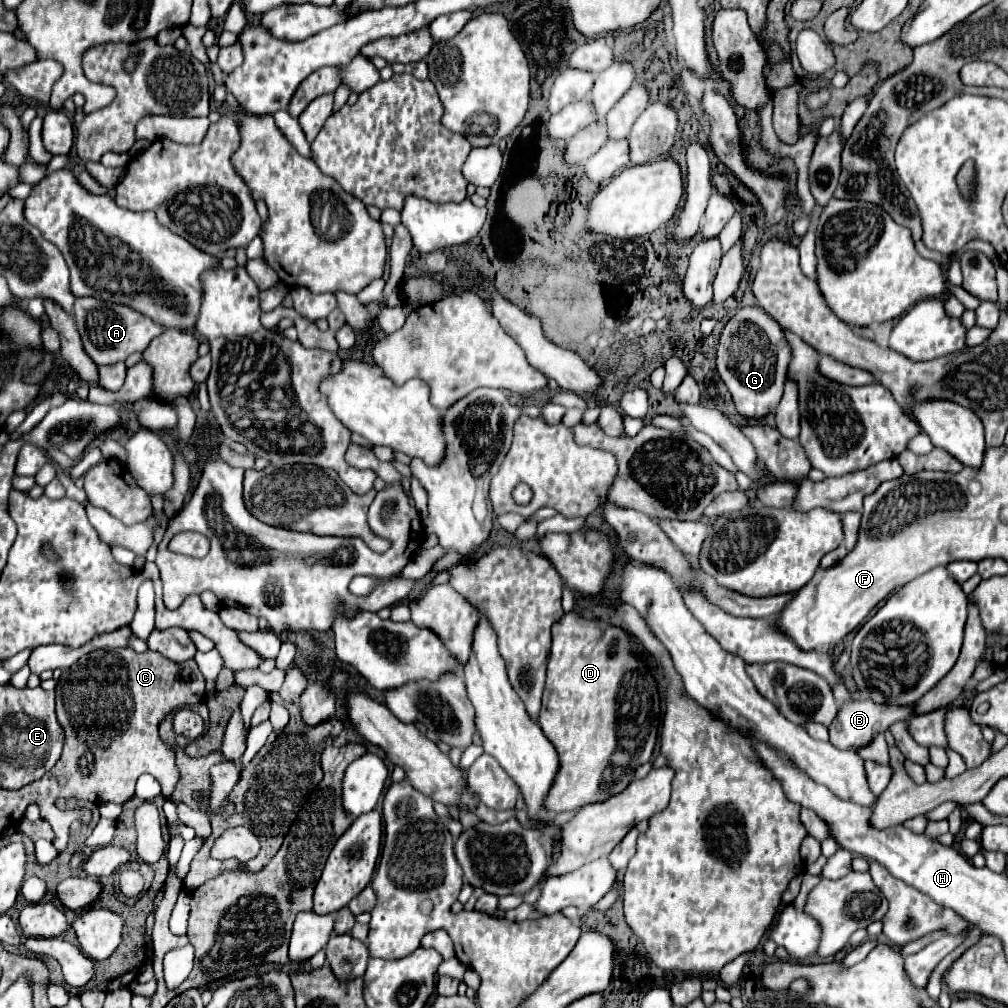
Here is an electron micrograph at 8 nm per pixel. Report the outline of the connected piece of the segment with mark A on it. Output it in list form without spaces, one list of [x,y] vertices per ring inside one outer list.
[[[90,296],[76,298],[74,318],[82,336],[82,346],[98,366],[124,362],[132,352],[142,352],[148,348],[148,344],[166,330],[162,324],[150,320],[150,316],[140,316],[140,312],[134,312],[134,308],[126,308],[124,304],[106,304],[104,300],[94,300]]]

